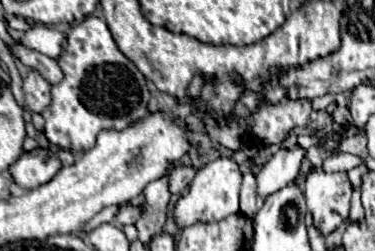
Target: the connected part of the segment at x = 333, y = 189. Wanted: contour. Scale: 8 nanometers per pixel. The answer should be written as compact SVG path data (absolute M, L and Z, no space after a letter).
M313 167L305 181L305 199L321 233L333 233L349 217L351 183L347 173L325 173Z

